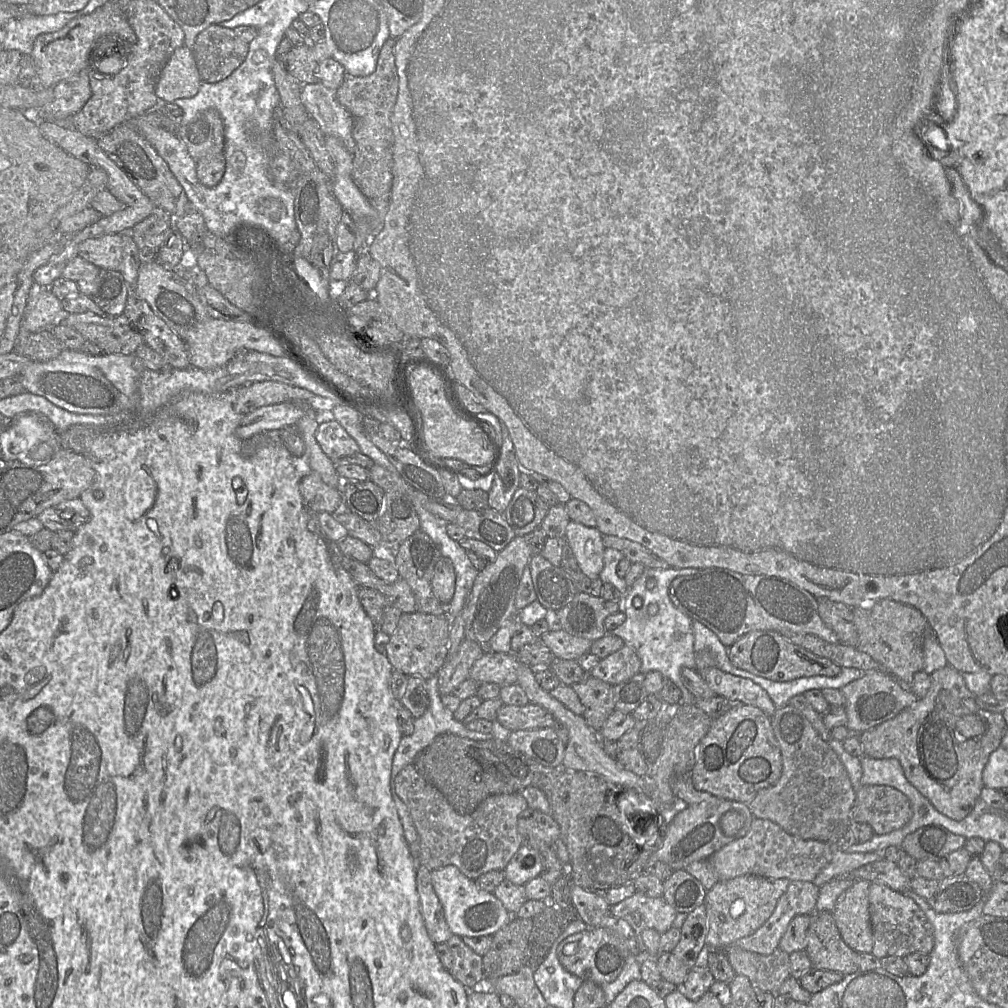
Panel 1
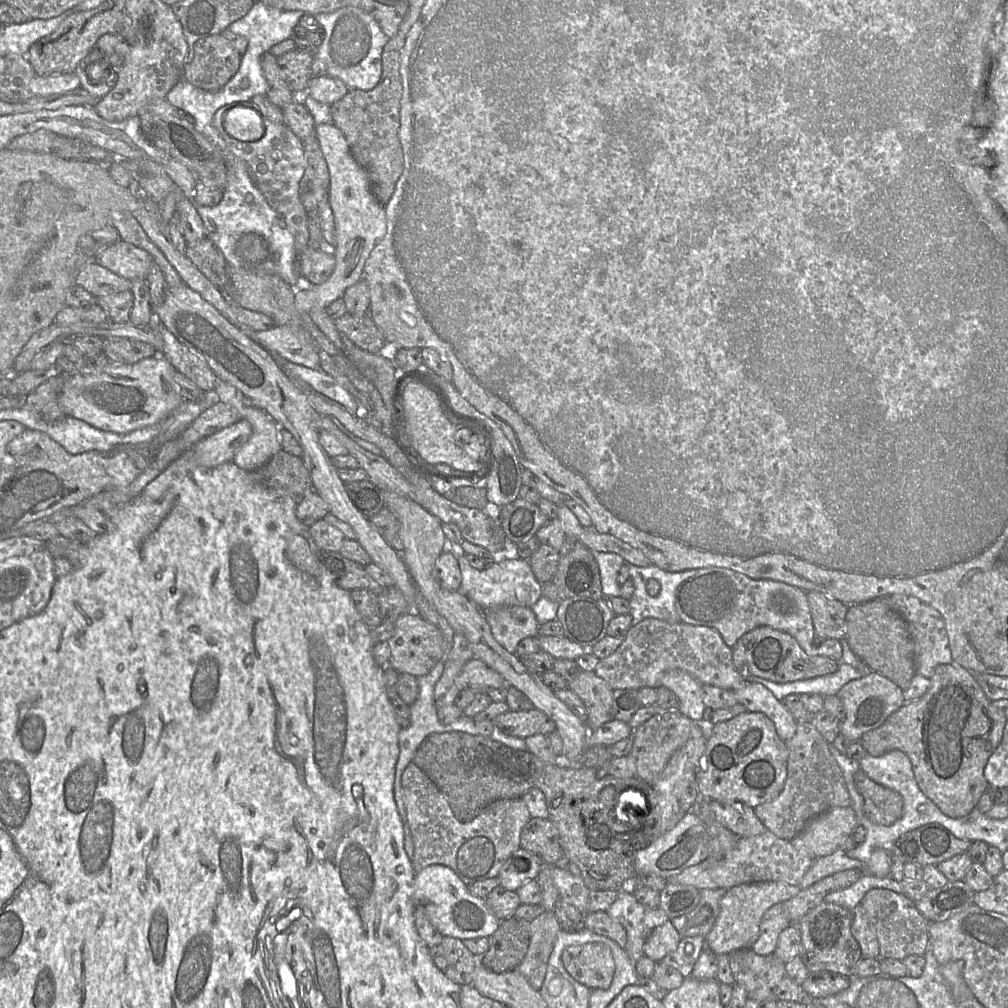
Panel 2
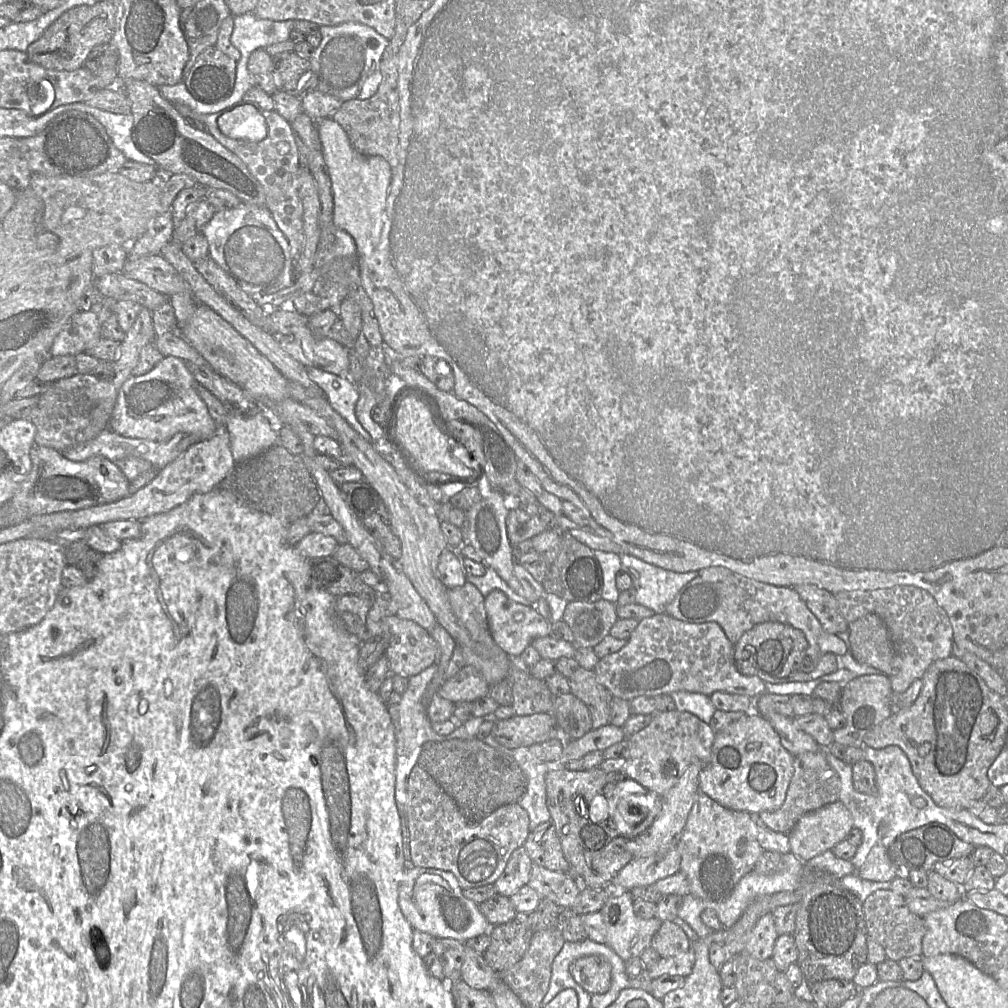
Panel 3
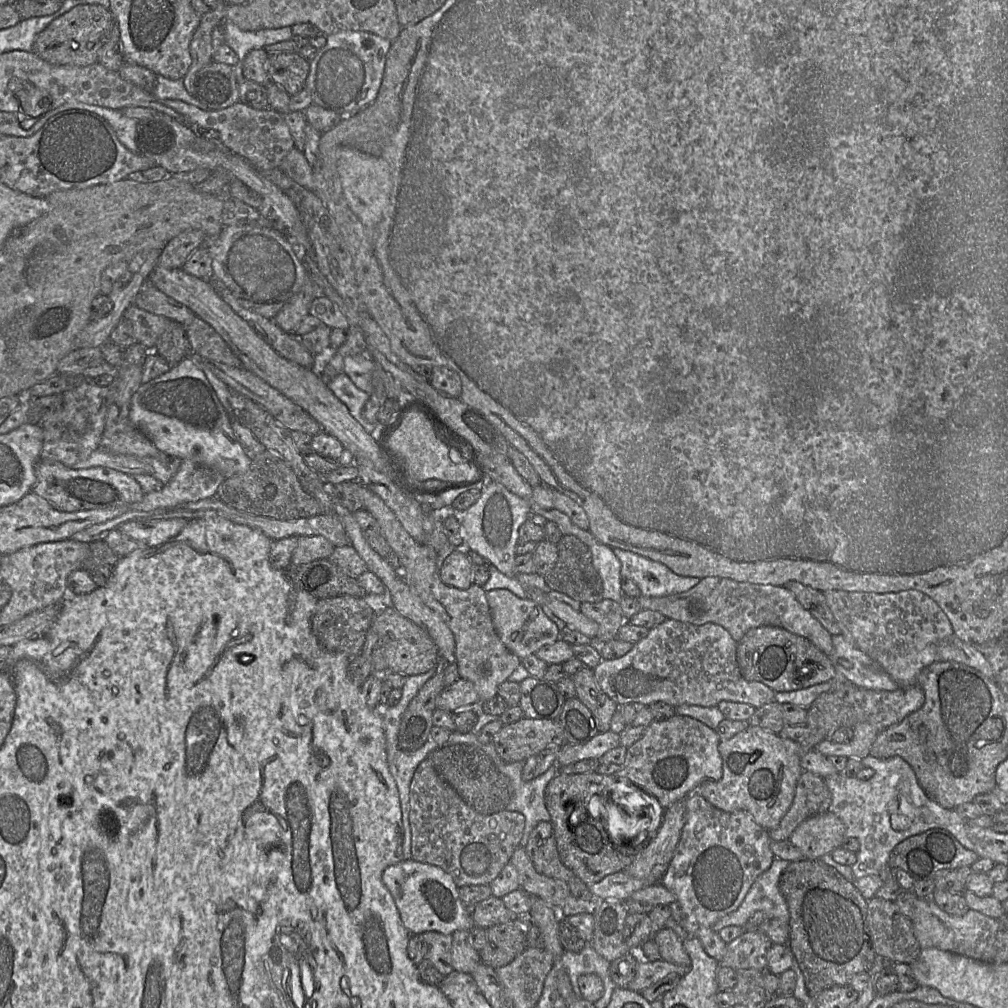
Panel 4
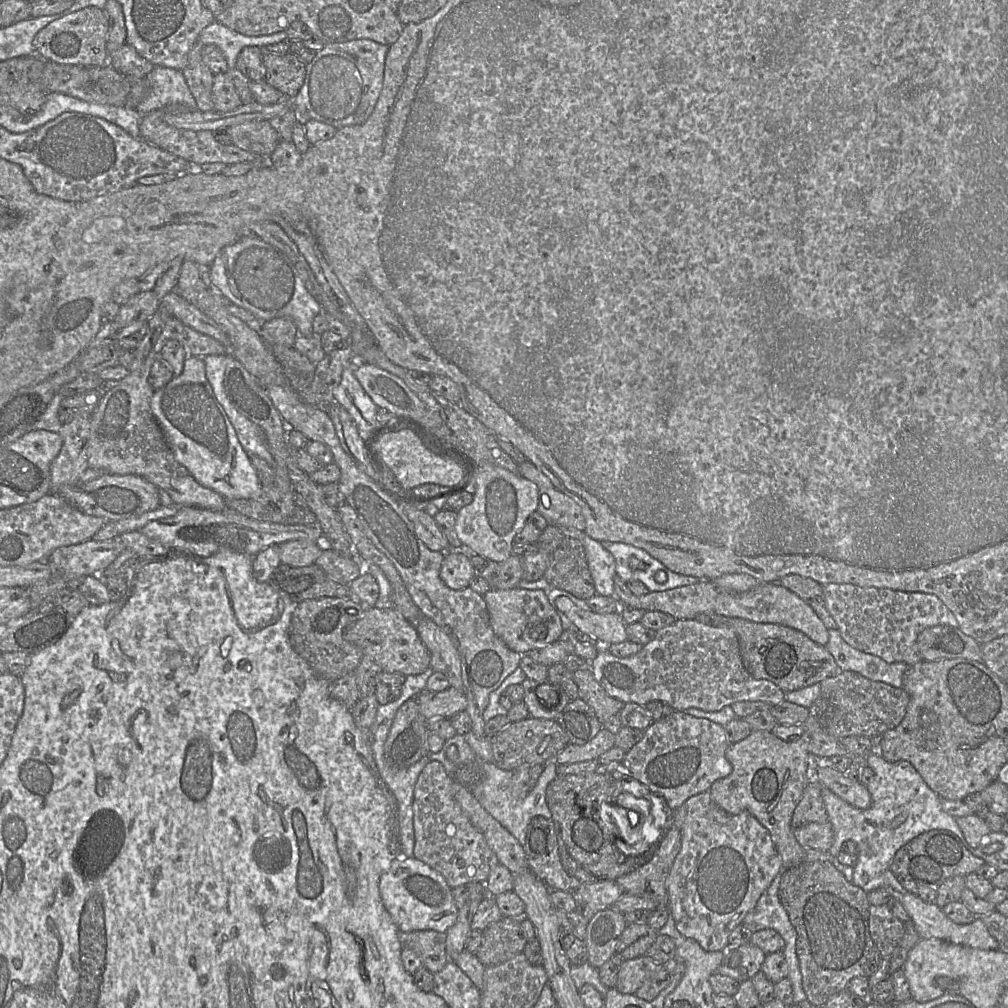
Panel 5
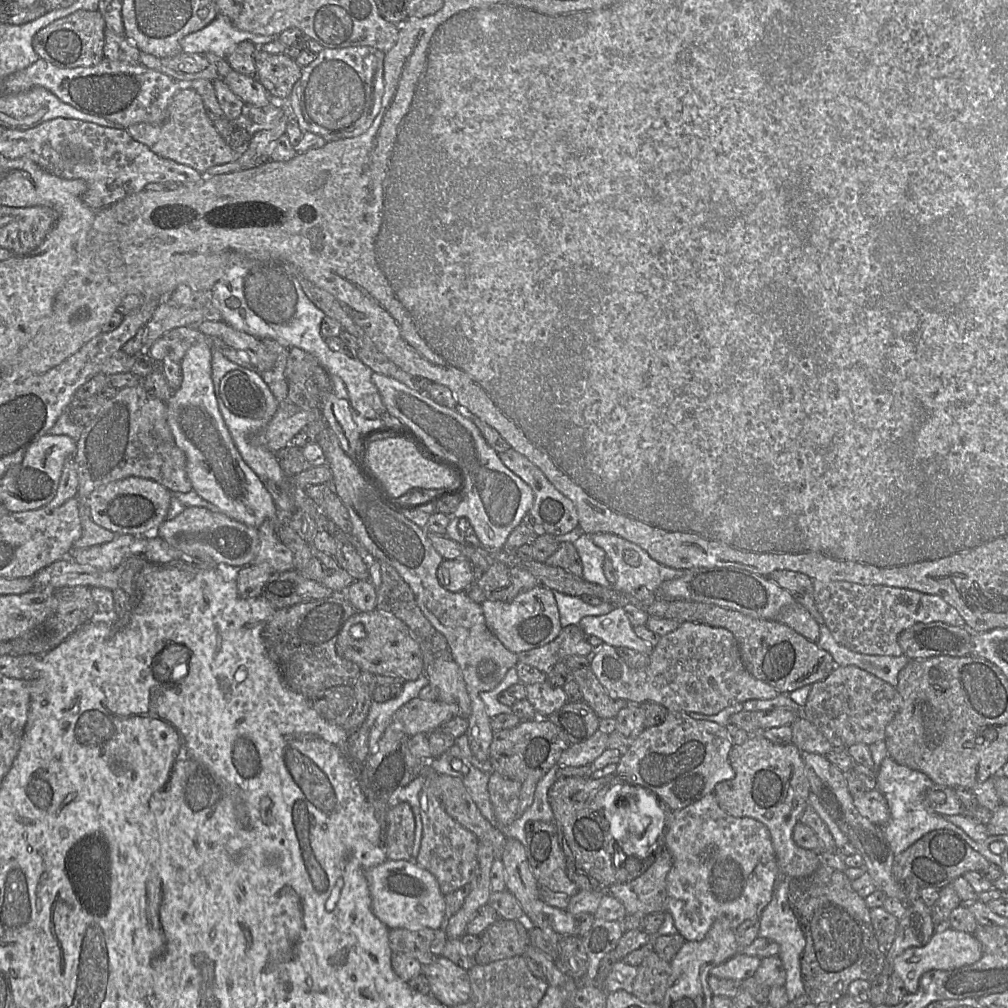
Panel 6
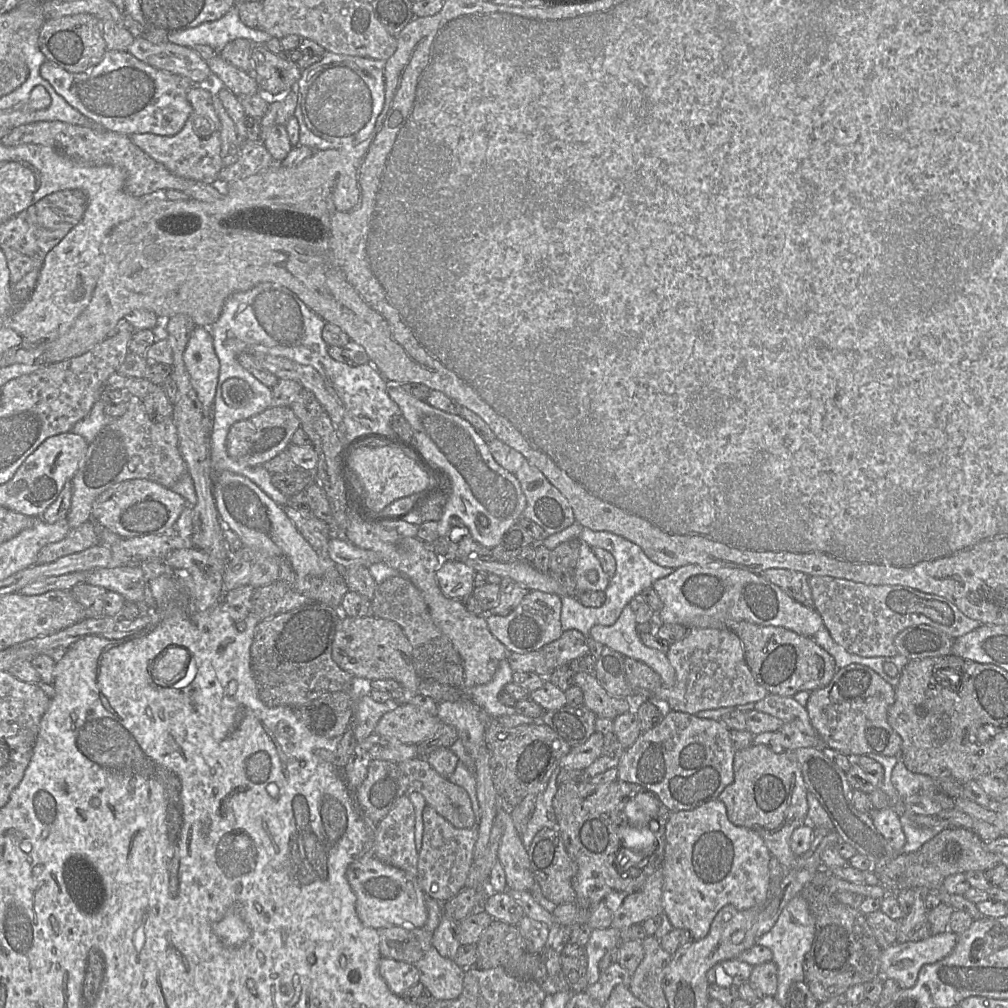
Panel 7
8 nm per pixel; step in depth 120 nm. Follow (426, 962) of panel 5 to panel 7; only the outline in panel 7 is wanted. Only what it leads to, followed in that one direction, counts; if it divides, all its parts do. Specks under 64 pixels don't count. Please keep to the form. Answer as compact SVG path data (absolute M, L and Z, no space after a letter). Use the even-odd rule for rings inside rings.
M392 926L378 931L382 957L415 964L432 947L432 934L422 927Z

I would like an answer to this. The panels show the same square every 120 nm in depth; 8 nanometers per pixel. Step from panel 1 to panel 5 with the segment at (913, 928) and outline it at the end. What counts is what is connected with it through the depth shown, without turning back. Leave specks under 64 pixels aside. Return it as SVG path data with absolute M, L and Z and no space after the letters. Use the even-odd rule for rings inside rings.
M870 905L869 931L882 958L893 953L905 932L905 923L898 919L888 905Z

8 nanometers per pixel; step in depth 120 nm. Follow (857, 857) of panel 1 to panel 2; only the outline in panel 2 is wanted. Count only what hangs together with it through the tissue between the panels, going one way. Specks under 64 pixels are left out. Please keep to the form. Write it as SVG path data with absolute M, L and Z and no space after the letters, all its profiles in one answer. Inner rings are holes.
M837 849L830 855L814 859L812 865L802 878L799 887L804 889L837 872L861 869L862 867L863 863L861 861L849 858L844 852Z

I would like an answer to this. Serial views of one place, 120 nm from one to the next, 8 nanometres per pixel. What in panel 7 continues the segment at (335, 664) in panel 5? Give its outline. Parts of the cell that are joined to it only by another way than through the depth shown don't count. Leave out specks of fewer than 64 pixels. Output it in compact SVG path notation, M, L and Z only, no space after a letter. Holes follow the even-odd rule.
M313 601L259 622L250 648L251 670L259 698L266 706L294 709L324 695L349 689L354 676L341 669L332 658L332 642L343 617L340 608Z

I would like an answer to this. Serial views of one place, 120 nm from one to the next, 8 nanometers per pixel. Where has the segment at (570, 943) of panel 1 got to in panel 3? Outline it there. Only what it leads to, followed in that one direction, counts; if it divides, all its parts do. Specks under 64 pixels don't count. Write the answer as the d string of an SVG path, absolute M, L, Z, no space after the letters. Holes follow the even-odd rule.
M600 955L578 958L571 964L570 973L591 995L606 993L611 986L611 964Z

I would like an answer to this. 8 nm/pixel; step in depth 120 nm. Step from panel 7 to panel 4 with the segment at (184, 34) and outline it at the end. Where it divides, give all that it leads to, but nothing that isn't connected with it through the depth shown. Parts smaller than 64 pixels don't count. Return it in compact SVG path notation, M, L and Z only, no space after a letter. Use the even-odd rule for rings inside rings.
M231 21L223 22L223 33L226 44L236 53L239 59L239 62L234 65L234 73L238 84L248 81L242 73L242 62L249 51L263 49L268 45L290 40L293 35L289 26L276 29L244 31Z

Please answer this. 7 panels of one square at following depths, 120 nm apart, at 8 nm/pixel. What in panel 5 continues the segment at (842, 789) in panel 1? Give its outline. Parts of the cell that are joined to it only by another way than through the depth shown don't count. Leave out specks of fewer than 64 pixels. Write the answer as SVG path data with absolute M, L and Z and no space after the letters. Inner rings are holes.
M814 780L807 783L791 817L791 827L793 829L810 822L826 823L828 821L822 800L821 787Z

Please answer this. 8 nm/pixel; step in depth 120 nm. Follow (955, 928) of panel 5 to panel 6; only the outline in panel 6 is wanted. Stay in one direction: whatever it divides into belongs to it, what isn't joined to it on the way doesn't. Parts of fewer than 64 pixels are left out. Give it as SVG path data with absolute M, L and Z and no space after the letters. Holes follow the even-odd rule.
M802 753L802 758L810 792L817 796L825 811L862 856L863 867L873 879L877 889L884 892L887 897L897 899L906 905L906 895L892 872L895 855L883 834L882 827L871 823L858 812L847 787L846 774L829 762L824 755Z

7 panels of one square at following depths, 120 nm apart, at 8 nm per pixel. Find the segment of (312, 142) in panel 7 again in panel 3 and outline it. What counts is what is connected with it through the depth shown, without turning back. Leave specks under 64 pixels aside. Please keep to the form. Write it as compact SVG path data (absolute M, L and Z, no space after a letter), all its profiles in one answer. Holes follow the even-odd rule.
M357 22L320 26L319 31L321 43L309 59L310 69L318 78L317 90L342 102L372 97L382 80L380 62L389 40L372 27Z

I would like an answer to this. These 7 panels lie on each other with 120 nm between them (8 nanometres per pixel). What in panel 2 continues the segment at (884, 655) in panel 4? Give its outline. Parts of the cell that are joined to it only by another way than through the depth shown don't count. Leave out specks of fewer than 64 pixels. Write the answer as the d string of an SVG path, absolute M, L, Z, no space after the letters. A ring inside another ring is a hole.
M891 595L877 599L884 599L907 623L914 646L914 664L917 674L930 679L938 665L953 662L945 622L936 609L909 595Z

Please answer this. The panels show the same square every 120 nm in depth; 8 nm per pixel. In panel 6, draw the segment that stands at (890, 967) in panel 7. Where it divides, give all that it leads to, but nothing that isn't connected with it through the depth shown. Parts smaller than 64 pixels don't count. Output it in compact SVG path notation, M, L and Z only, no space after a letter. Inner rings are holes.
M949 926L939 928L929 942L922 947L910 947L891 962L891 972L904 982L908 993L918 990L921 976L930 970L953 970L977 962L982 956L981 943L973 934L955 930Z

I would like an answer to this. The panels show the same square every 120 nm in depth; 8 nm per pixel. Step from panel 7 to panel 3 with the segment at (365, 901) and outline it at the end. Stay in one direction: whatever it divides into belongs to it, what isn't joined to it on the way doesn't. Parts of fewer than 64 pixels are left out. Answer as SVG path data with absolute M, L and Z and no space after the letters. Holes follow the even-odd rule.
M407 865L399 880L400 910L415 930L435 938L453 938L461 942L488 933L491 925L479 910L479 905L466 898L456 877L450 871Z

